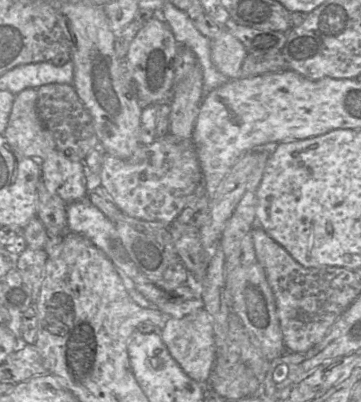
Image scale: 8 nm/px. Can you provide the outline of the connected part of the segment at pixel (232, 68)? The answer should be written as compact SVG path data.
M227 29L218 38L211 40L212 63L228 79L239 78L246 55L243 44Z

